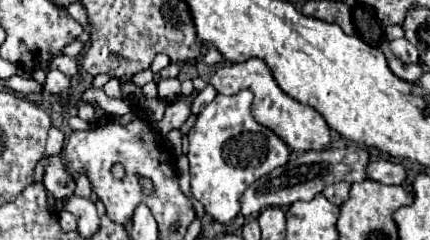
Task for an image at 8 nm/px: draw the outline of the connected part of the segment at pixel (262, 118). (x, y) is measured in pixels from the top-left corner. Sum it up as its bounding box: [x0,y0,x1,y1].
[209,59,331,153]

